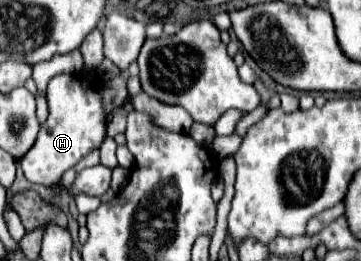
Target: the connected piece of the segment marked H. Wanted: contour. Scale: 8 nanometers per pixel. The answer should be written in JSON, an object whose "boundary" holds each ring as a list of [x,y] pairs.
{"boundary":[[[55,75],[47,85],[49,117],[41,125],[35,145],[21,157],[21,169],[31,183],[59,183],[61,175],[79,163],[107,135],[101,95],[95,87],[81,87],[81,75]]]}

